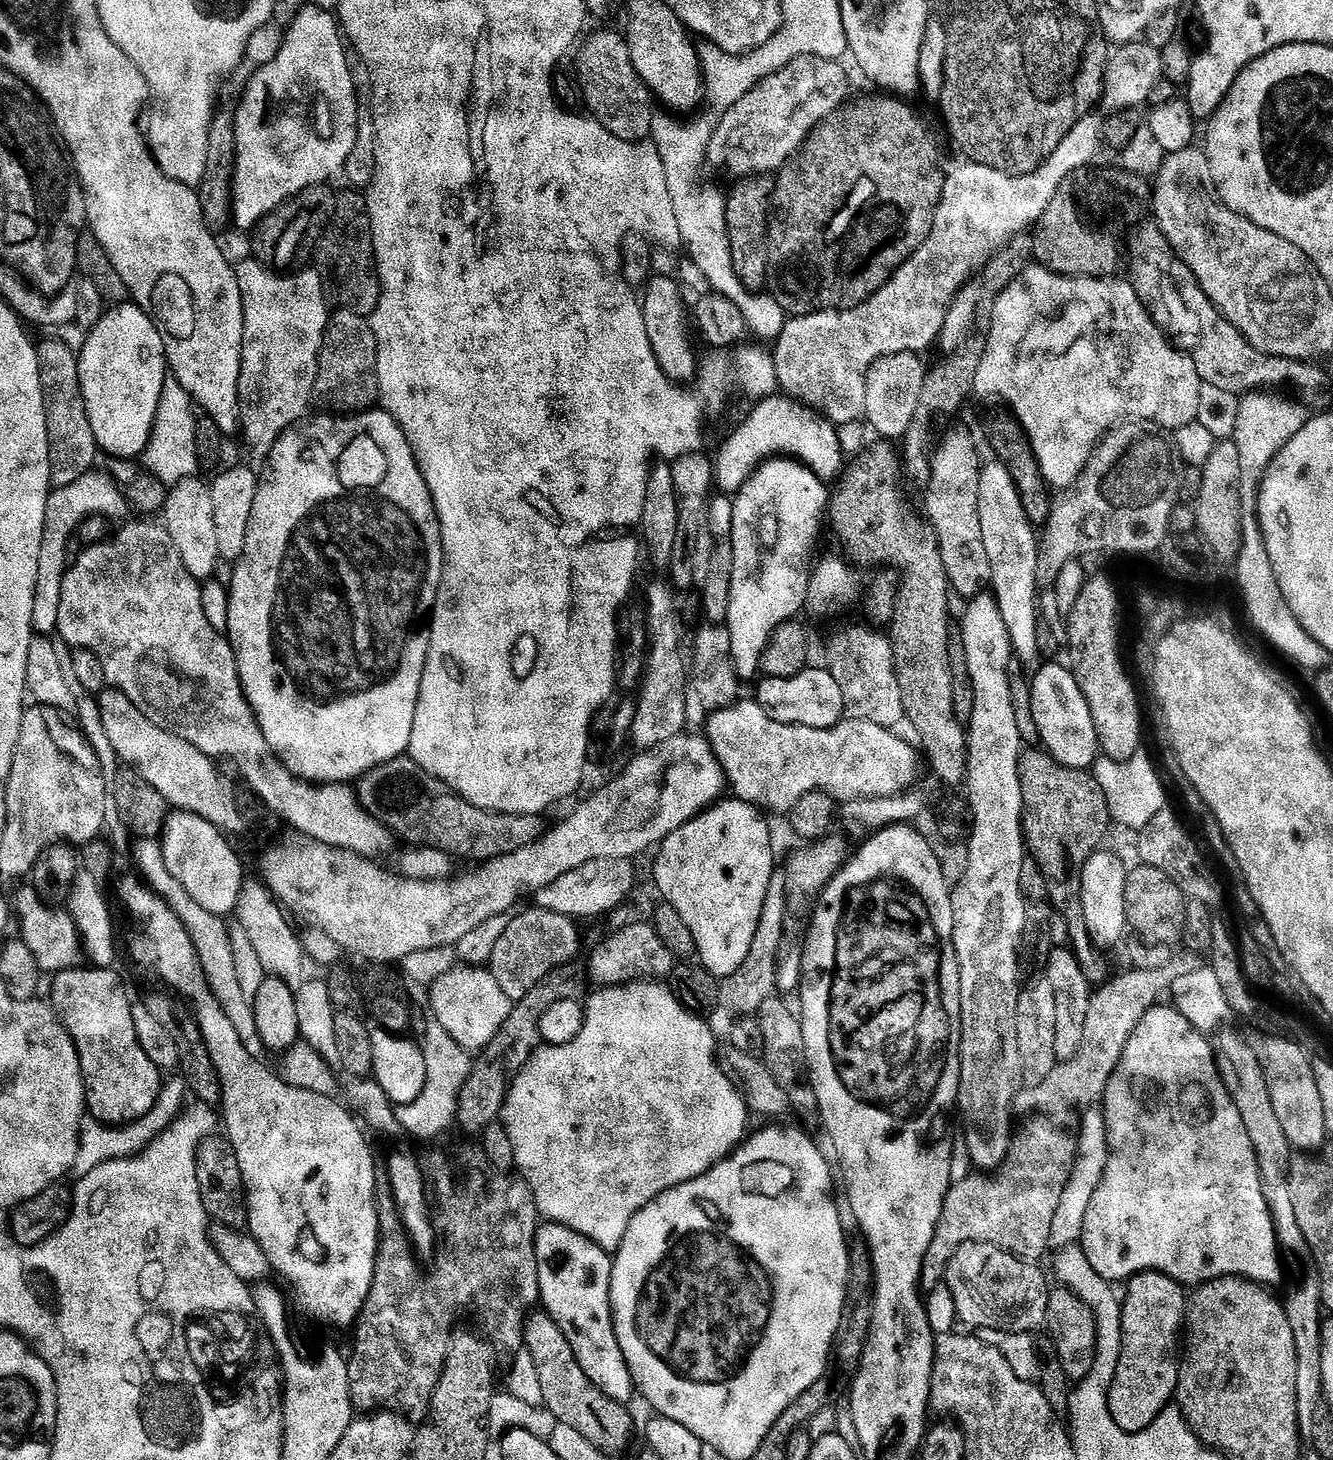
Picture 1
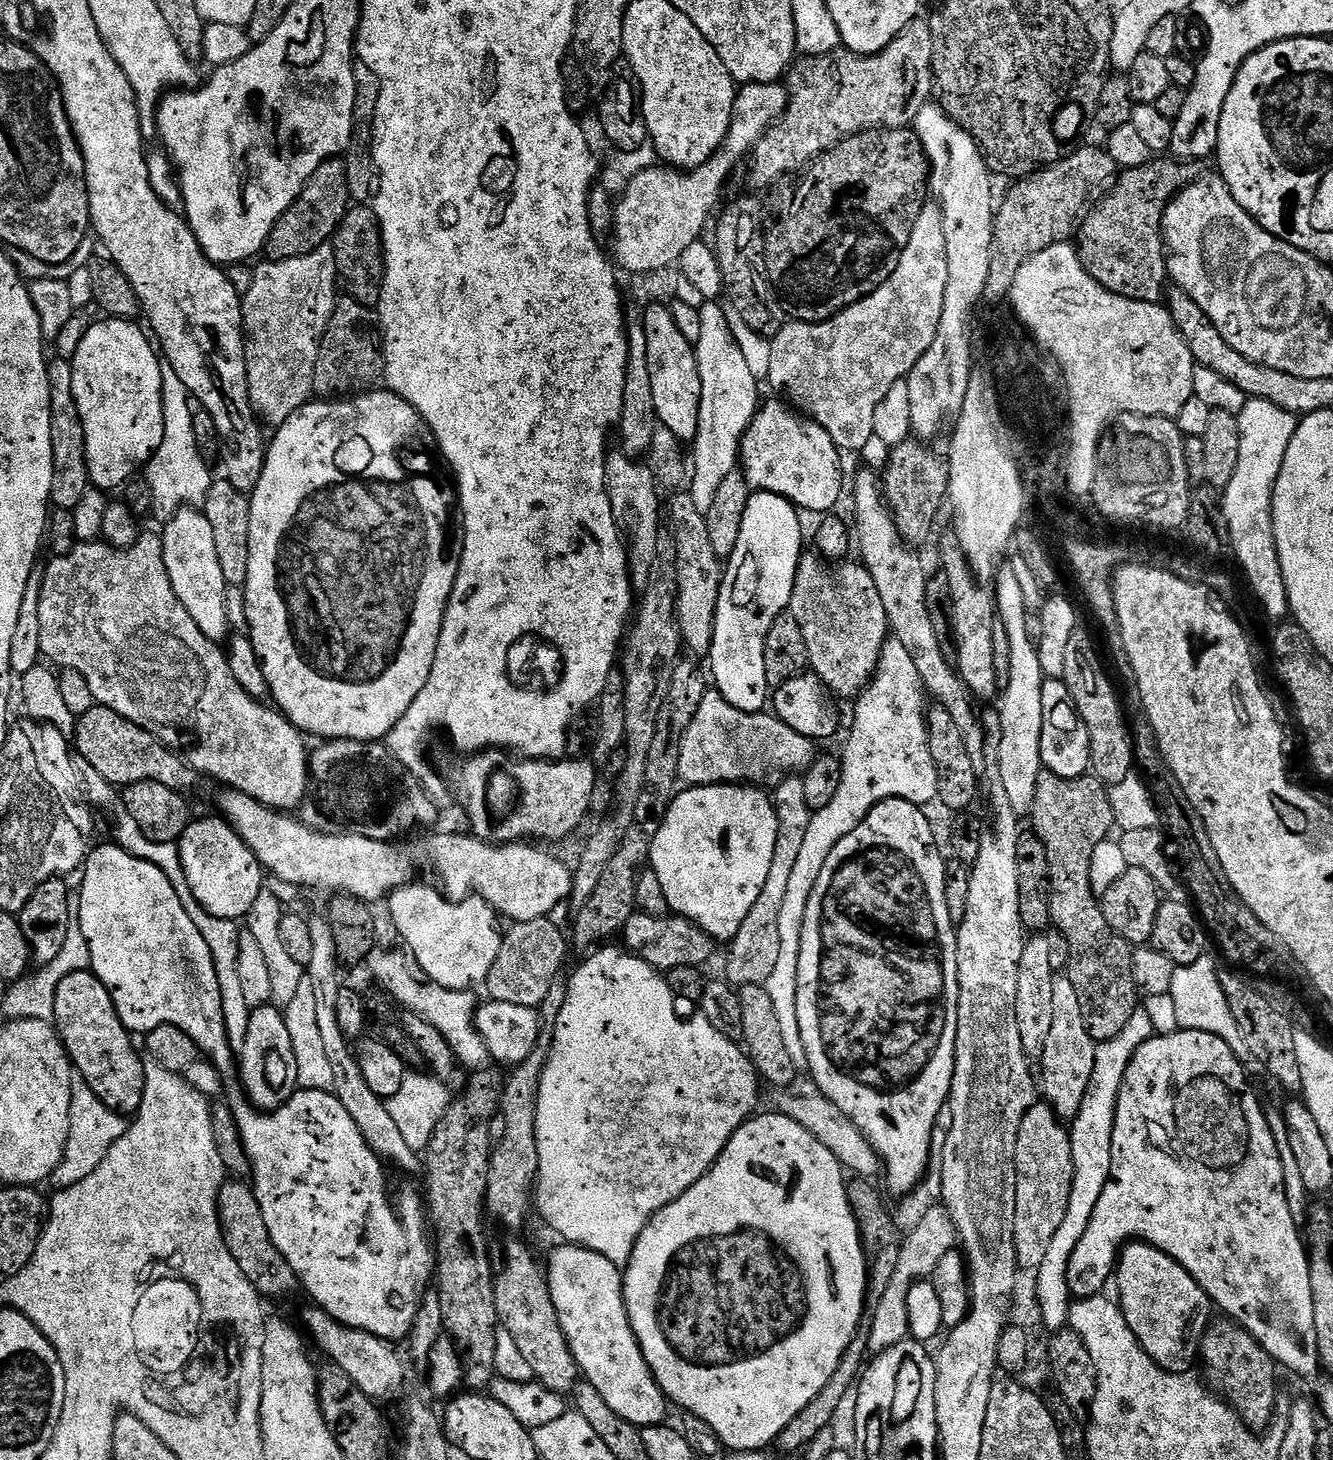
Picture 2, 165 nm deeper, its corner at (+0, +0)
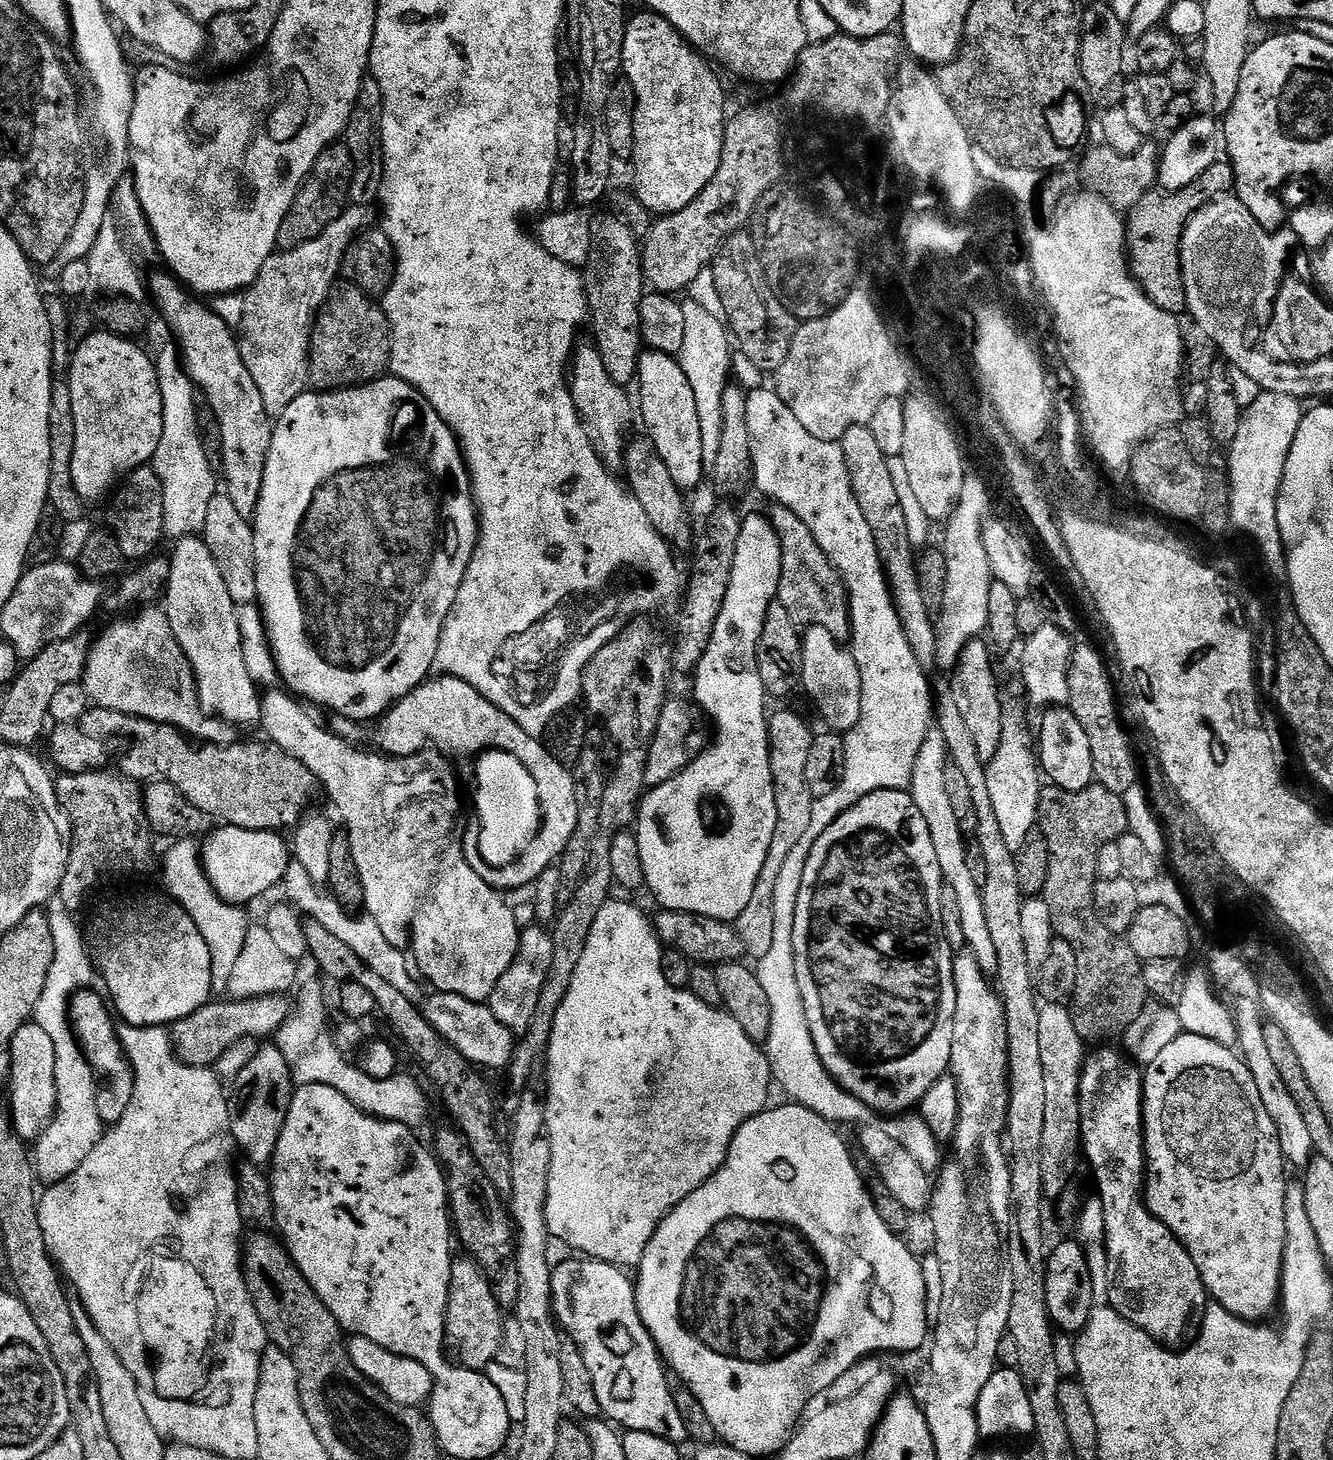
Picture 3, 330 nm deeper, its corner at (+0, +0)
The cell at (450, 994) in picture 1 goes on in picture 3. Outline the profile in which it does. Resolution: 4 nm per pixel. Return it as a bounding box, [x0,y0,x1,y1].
[282,861,420,1001]

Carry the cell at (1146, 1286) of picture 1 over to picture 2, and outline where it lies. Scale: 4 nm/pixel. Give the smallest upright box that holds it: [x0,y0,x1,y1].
[1114,1242,1214,1373]

